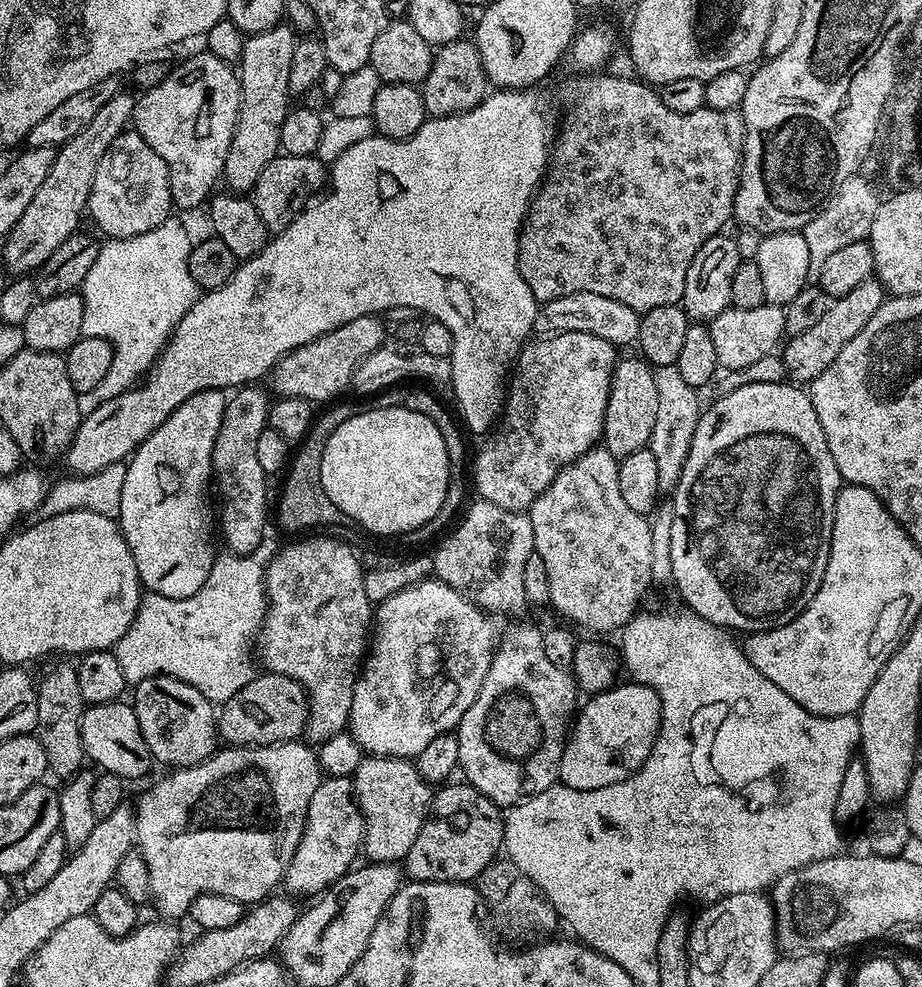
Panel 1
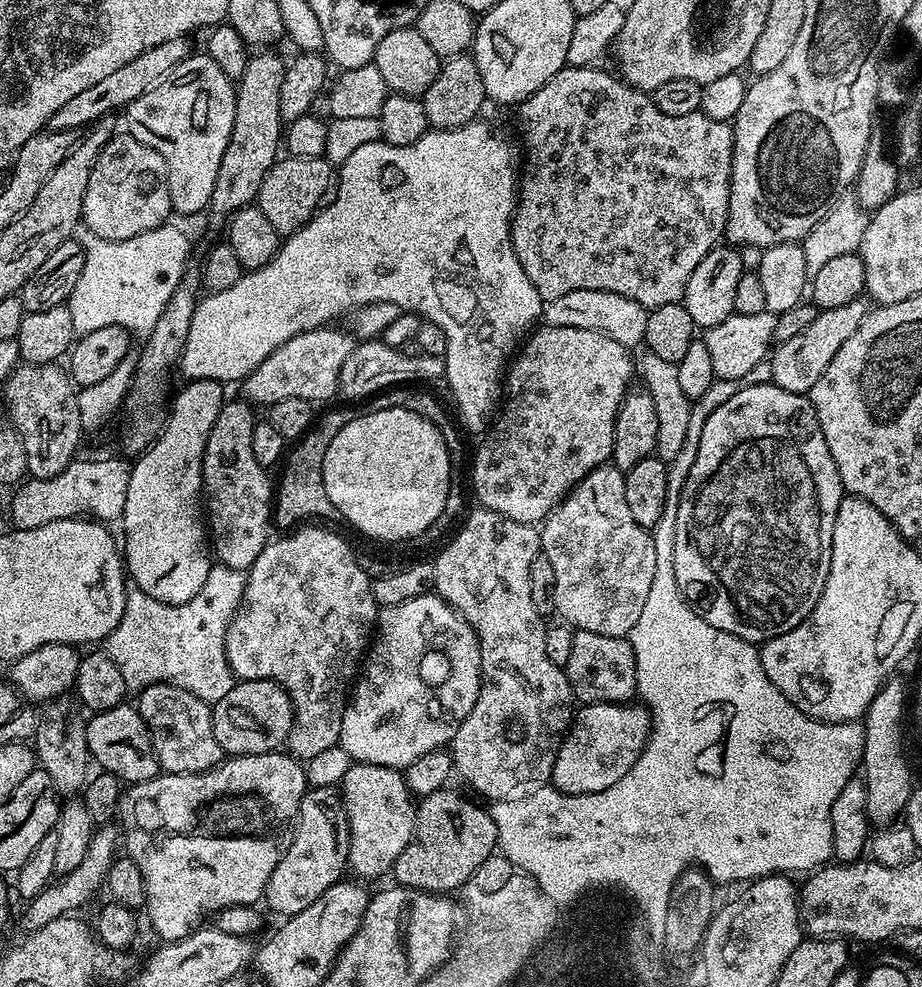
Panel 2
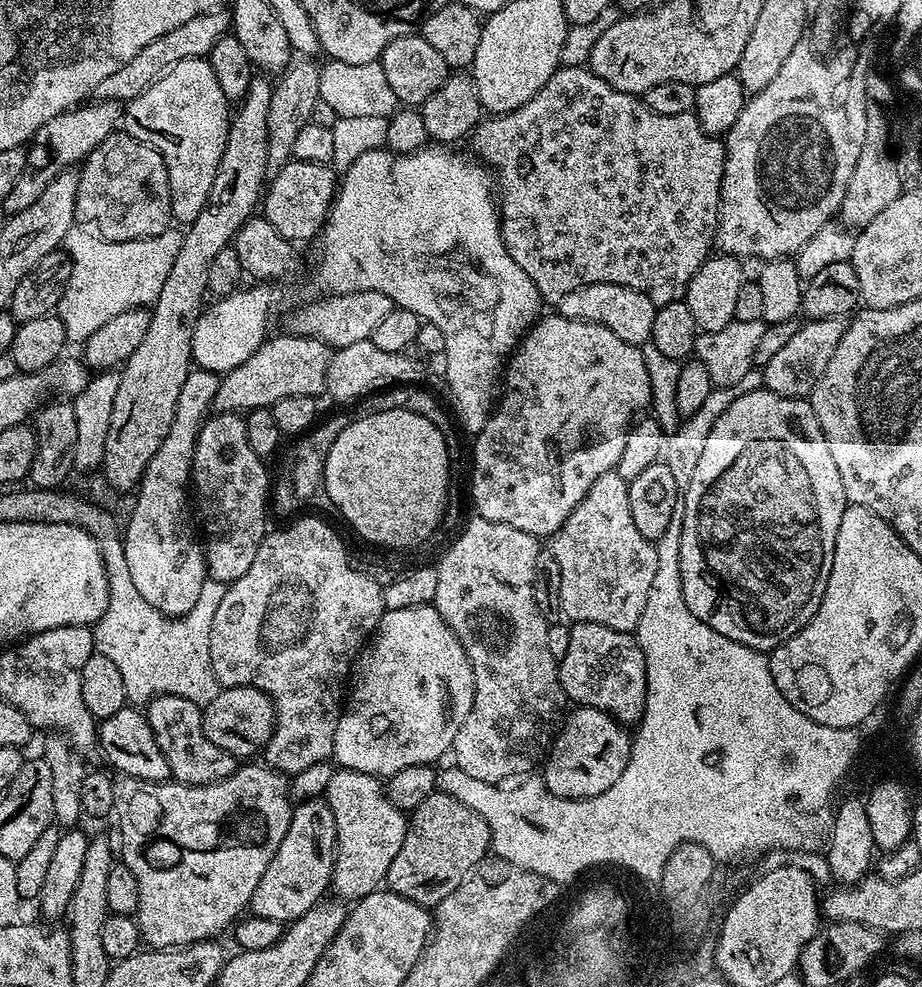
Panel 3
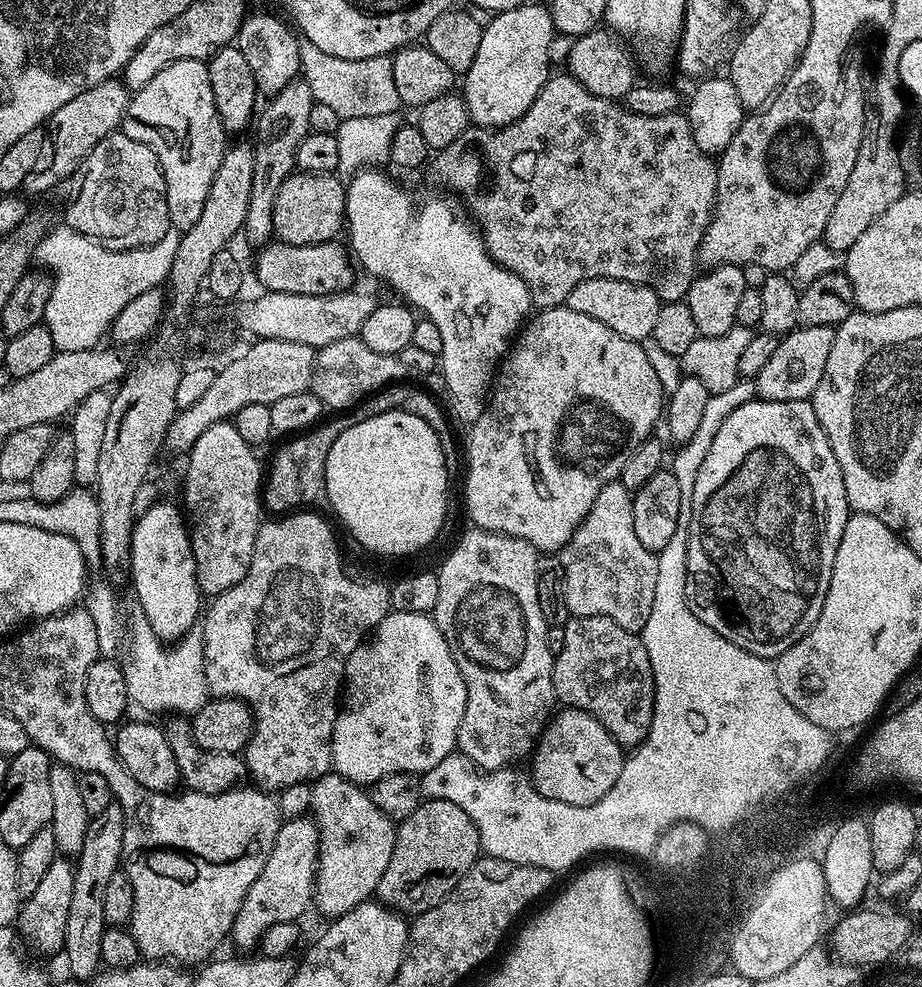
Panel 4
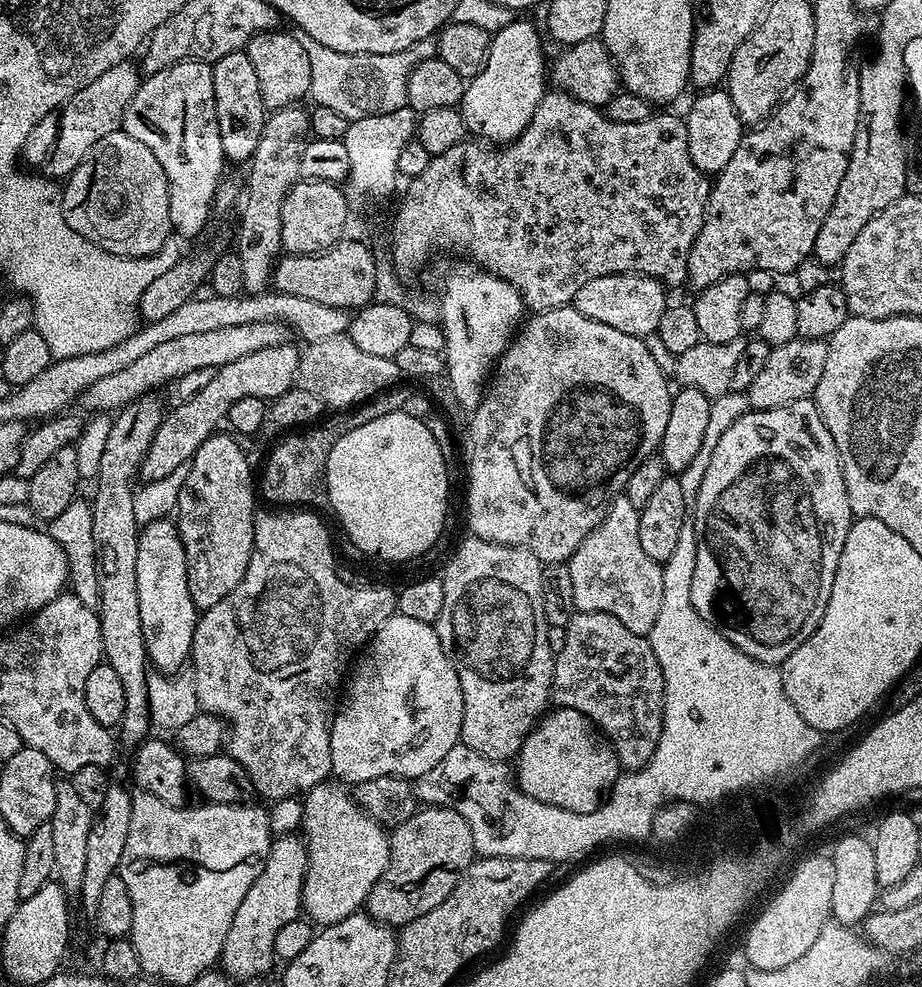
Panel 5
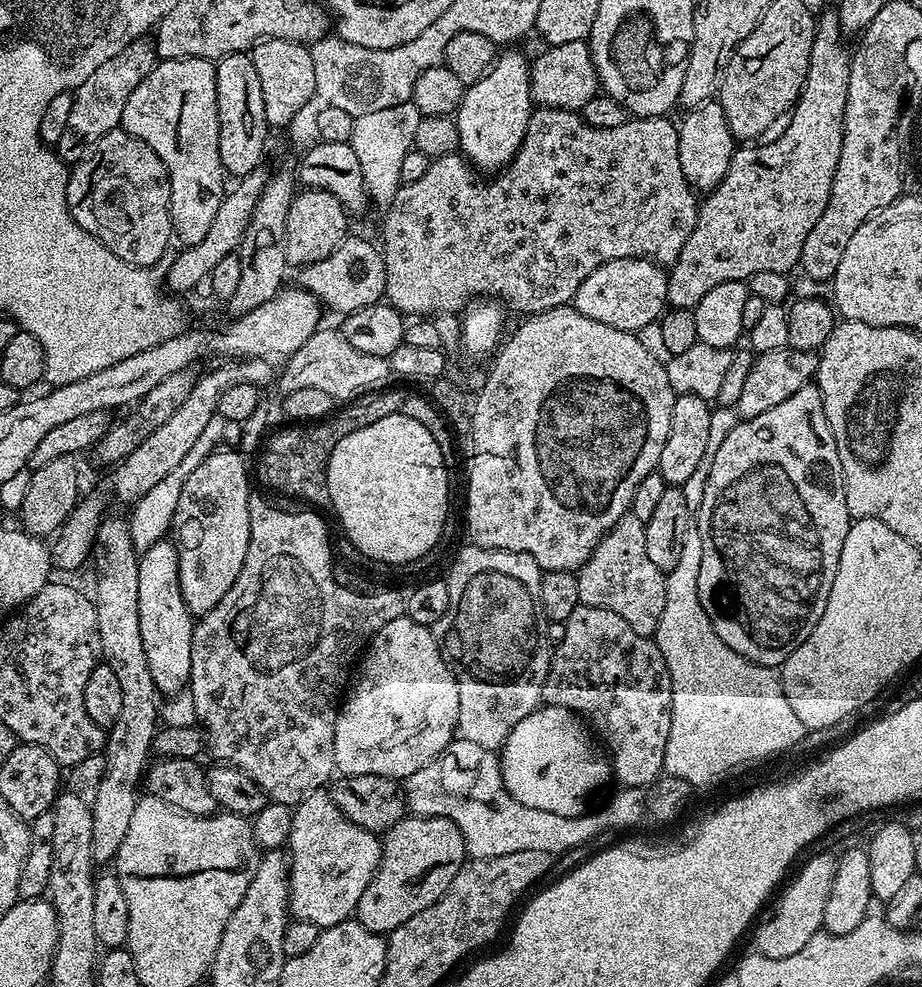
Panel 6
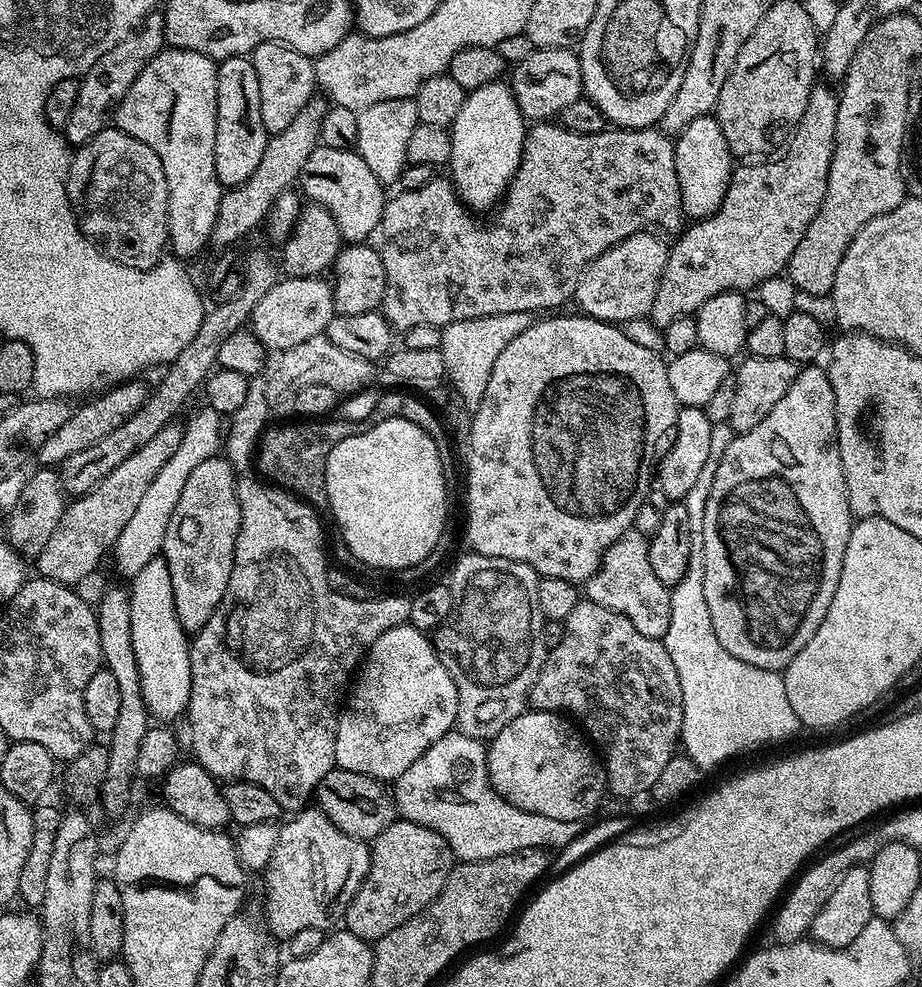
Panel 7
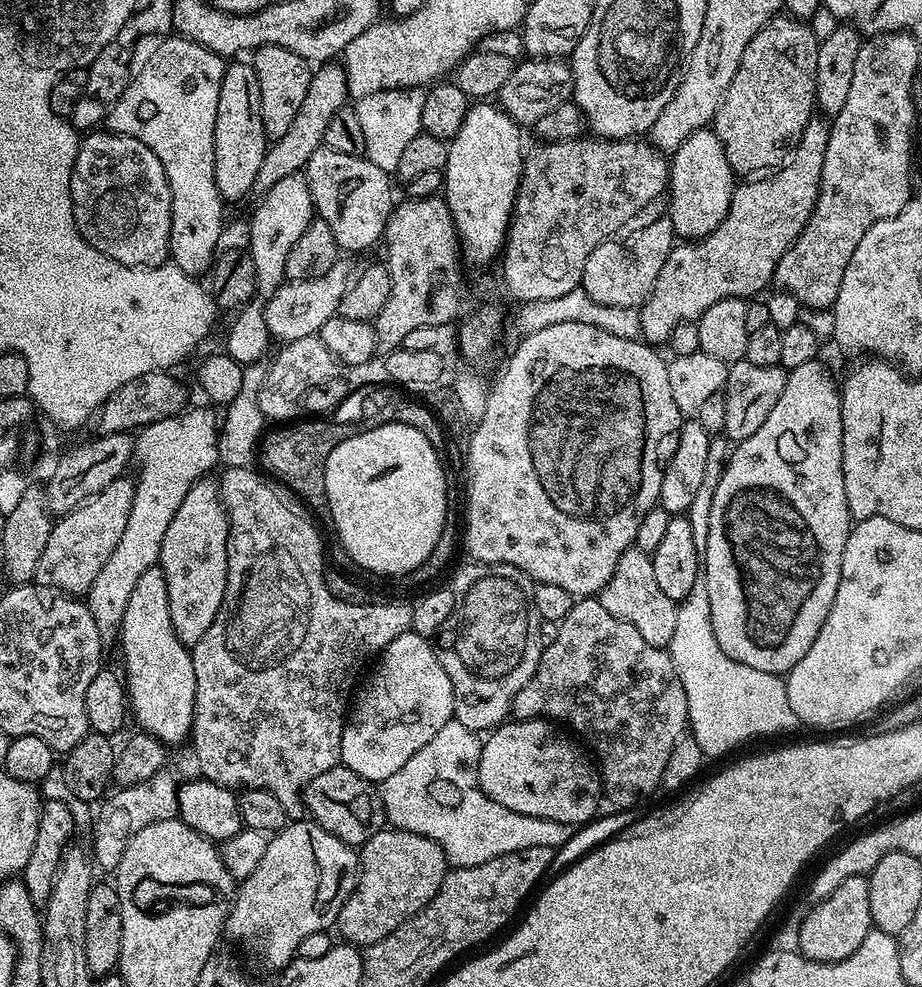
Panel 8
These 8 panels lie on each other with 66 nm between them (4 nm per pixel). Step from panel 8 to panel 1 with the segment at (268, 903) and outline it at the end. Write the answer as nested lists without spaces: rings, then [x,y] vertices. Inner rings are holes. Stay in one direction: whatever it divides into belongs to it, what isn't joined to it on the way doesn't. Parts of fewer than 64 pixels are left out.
[[[365,755],[361,759],[358,770],[352,776],[352,790],[356,804],[364,819],[363,855],[372,862],[400,862],[404,855],[414,846],[414,838],[418,838],[418,830],[422,830],[424,821],[427,820],[432,807],[434,795],[433,785],[422,778],[411,759],[402,756],[373,756]]]

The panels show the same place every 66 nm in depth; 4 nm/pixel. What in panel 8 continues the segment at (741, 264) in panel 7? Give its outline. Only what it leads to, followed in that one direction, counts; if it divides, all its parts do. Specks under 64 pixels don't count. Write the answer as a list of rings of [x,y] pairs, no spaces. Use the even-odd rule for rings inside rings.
[[[819,119],[809,120],[800,143],[781,167],[763,178],[752,178],[733,187],[730,210],[709,236],[672,247],[654,290],[638,308],[641,337],[647,343],[667,345],[670,334],[680,324],[699,320],[714,302],[735,296],[752,298],[773,283],[782,254],[802,234],[820,193],[829,125]]]

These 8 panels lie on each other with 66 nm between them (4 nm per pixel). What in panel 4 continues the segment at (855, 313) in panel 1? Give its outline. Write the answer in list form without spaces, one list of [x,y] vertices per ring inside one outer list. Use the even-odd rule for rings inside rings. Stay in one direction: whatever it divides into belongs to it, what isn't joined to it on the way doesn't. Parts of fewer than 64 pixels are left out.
[[[797,326],[787,335],[781,335],[776,341],[774,355],[754,378],[757,397],[770,402],[808,400],[814,390],[818,390],[818,382],[822,382],[822,370],[826,370],[826,358],[830,358],[835,333],[835,328],[830,326]]]

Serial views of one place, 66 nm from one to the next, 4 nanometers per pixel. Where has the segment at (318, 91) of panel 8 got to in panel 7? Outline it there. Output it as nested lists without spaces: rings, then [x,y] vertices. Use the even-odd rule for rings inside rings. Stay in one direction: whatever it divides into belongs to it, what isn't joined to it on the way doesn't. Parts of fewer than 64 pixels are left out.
[[[313,98],[302,108],[301,113],[290,122],[290,126],[282,130],[281,134],[269,137],[266,150],[258,162],[257,169],[250,178],[238,187],[227,189],[220,198],[218,218],[215,219],[212,231],[212,244],[218,248],[234,246],[238,240],[256,229],[267,219],[270,209],[279,197],[300,177],[302,167],[307,158],[319,147],[322,118],[329,110],[329,105],[318,98]]]

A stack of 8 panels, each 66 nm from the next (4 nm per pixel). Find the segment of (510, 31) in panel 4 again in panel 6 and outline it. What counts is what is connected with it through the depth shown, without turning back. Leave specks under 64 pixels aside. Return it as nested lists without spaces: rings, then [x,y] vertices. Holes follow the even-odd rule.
[[[516,50],[501,51],[497,55],[496,64],[489,72],[478,82],[465,87],[460,107],[454,113],[454,119],[458,126],[458,138],[460,139],[459,151],[473,169],[484,174],[495,174],[513,160],[516,151],[522,146],[528,123],[534,111],[532,95],[529,92],[529,57],[523,51],[512,51]]]

